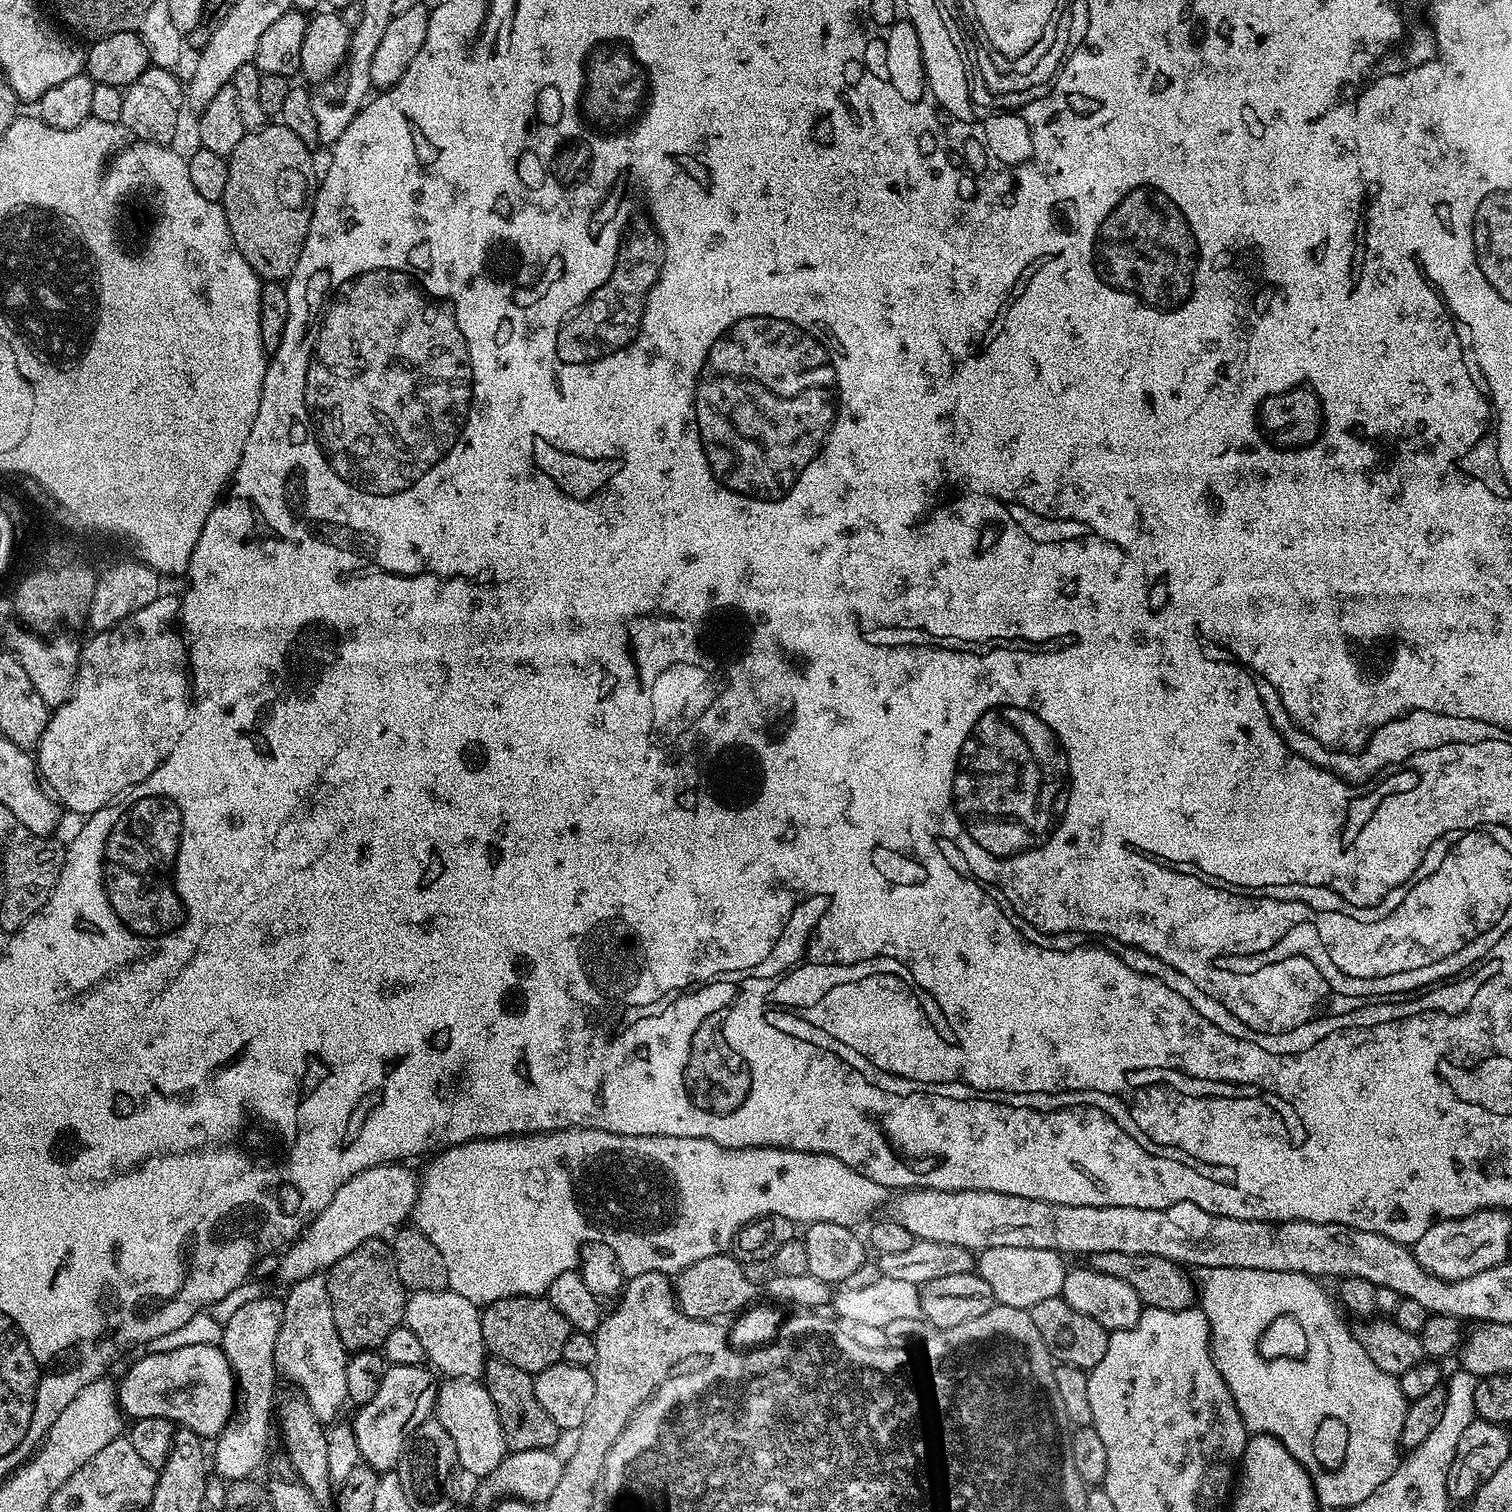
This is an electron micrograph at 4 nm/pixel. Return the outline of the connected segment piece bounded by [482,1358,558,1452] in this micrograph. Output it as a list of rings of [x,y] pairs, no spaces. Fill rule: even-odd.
[[[489,1359],[484,1365],[482,1377],[484,1389],[494,1398],[494,1406],[498,1410],[498,1418],[502,1422],[502,1434],[509,1449],[514,1452],[522,1450],[555,1449],[558,1429],[556,1423],[542,1410],[538,1402],[538,1394],[534,1394],[533,1373],[518,1370],[518,1366],[510,1366],[505,1360]]]

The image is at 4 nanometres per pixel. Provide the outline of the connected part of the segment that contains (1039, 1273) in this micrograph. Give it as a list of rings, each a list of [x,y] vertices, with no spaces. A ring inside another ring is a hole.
[[[1000,1246],[983,1249],[976,1258],[976,1272],[987,1285],[990,1286],[993,1301],[1001,1307],[1022,1309],[1024,1311],[1034,1307],[1038,1302],[1048,1298],[1060,1296],[1064,1291],[1067,1263],[1064,1264],[1063,1255],[1056,1251],[1035,1250],[1034,1247]]]

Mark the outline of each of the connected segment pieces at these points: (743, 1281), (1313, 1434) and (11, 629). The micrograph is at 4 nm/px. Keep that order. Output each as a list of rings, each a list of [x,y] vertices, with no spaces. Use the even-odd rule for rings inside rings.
[[[731,1254],[702,1258],[702,1262],[694,1262],[674,1276],[676,1306],[692,1322],[716,1322],[719,1316],[739,1313],[756,1300],[756,1288],[745,1265]]]
[[[1210,1268],[1201,1276],[1204,1277],[1198,1280],[1198,1307],[1200,1311],[1206,1314],[1208,1325],[1210,1326],[1212,1361],[1214,1362],[1214,1366],[1220,1371],[1221,1378],[1226,1382],[1226,1386],[1238,1406],[1240,1417],[1244,1419],[1244,1425],[1248,1427],[1249,1433],[1272,1436],[1274,1439],[1284,1443],[1286,1450],[1290,1450],[1290,1454],[1294,1454],[1294,1458],[1310,1474],[1312,1485],[1316,1491],[1316,1502],[1321,1509],[1340,1508],[1340,1510],[1346,1510],[1358,1502],[1366,1502],[1366,1498],[1370,1498],[1370,1494],[1374,1494],[1374,1490],[1378,1490],[1378,1486],[1382,1486],[1382,1482],[1386,1482],[1386,1478],[1390,1478],[1390,1474],[1394,1474],[1398,1457],[1402,1452],[1400,1447],[1400,1431],[1406,1422],[1406,1414],[1408,1413],[1410,1401],[1404,1396],[1403,1390],[1400,1388],[1399,1379],[1386,1374],[1382,1370],[1378,1370],[1378,1366],[1374,1366],[1374,1362],[1370,1362],[1369,1357],[1362,1360],[1362,1364],[1356,1366],[1356,1368],[1314,1368],[1314,1366],[1326,1366],[1326,1351],[1320,1348],[1314,1349],[1305,1344],[1302,1352],[1300,1352],[1300,1356],[1294,1354],[1266,1354],[1262,1350],[1264,1336],[1268,1334],[1270,1327],[1270,1318],[1272,1318],[1272,1322],[1278,1322],[1279,1318],[1287,1316],[1285,1312],[1274,1312],[1274,1310],[1278,1310],[1278,1308],[1290,1308],[1290,1282],[1296,1278],[1296,1272],[1250,1270],[1249,1268]],[[1257,1311],[1262,1316],[1258,1330],[1255,1327]],[[1302,1360],[1306,1361],[1310,1368],[1292,1368],[1292,1363],[1299,1363]]]
[[[9,622],[2,629],[4,636],[3,647],[22,664],[27,677],[34,685],[34,690],[42,697],[42,702],[50,710],[55,710],[72,696],[76,685],[76,671],[80,665],[81,641],[72,636],[56,636],[60,634],[44,635],[19,622]]]

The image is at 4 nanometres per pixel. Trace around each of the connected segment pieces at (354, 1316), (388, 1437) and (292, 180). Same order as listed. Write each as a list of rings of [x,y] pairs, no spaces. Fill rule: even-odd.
[[[387,1239],[367,1240],[362,1246],[354,1246],[346,1258],[338,1258],[338,1262],[327,1269],[326,1279],[334,1326],[349,1353],[379,1349],[386,1342],[386,1334],[401,1327],[409,1293],[398,1278],[392,1246]]]
[[[393,1365],[385,1371],[378,1394],[355,1409],[356,1421],[350,1424],[352,1436],[358,1442],[361,1461],[375,1468],[377,1473],[384,1474],[387,1468],[388,1471],[395,1469],[414,1429],[433,1415],[437,1385],[432,1384],[431,1375],[433,1373],[424,1366]]]
[[[270,122],[258,131],[245,132],[227,157],[226,189],[223,190],[221,204],[236,249],[250,263],[261,281],[282,282],[288,279],[304,249],[311,220],[310,188],[308,192],[308,180],[312,172],[310,152],[309,145],[302,142],[283,122]]]

